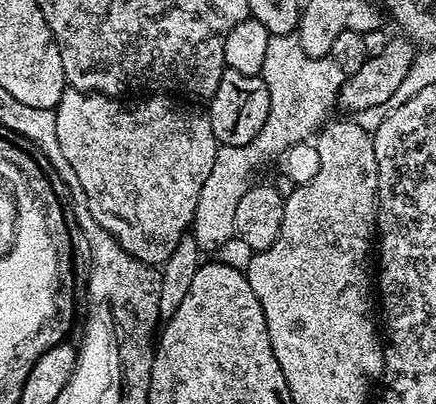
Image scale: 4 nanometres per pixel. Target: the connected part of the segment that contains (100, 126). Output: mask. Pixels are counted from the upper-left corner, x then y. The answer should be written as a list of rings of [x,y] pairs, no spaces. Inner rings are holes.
[[[66,89],[63,91],[61,100],[59,101],[58,106],[55,107],[55,123],[57,124],[57,141],[61,146],[61,153],[68,160],[69,164],[73,168],[73,172],[77,172],[77,180],[81,180],[81,188],[85,188],[85,196],[89,200],[89,212],[93,212],[93,220],[97,220],[97,224],[101,224],[101,228],[105,228],[105,232],[109,232],[112,236],[115,237],[116,241],[119,242],[120,247],[125,250],[125,252],[131,254],[137,260],[141,262],[147,262],[152,264],[162,264],[167,261],[167,257],[173,252],[173,248],[177,248],[177,244],[181,241],[182,238],[188,233],[191,221],[195,218],[195,213],[197,212],[197,200],[201,196],[201,184],[205,184],[205,179],[209,176],[209,172],[213,169],[213,156],[217,156],[219,151],[219,143],[215,141],[213,136],[213,128],[209,124],[206,113],[199,112],[199,114],[194,114],[191,110],[182,110],[177,103],[174,102],[174,97],[171,96],[143,96],[151,98],[143,98],[140,102],[131,102],[126,106],[123,103],[123,100],[120,100],[118,97],[109,95],[109,94],[86,94],[83,90],[73,90]]]

